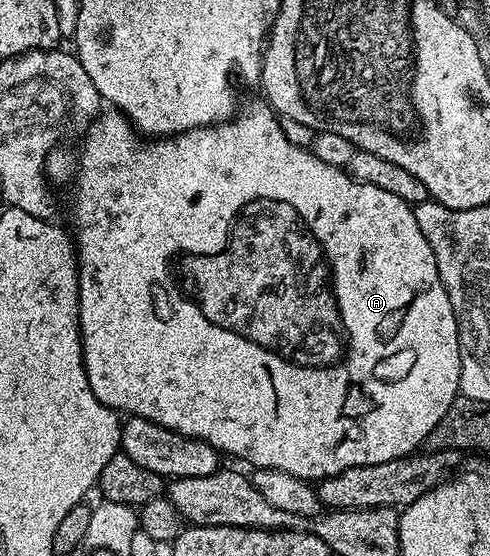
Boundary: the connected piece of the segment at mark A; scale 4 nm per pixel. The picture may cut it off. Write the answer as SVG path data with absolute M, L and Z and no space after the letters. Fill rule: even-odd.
M259 103L259 104L260 104L260 105L252 105L252 106L250 106L250 107L249 107L249 109L248 109L248 110L246 110L246 111L245 111L245 113L243 113L243 111L240 111L240 112L237 112L237 113L236 113L236 114L235 114L235 116L233 116L233 117L232 117L232 118L231 118L231 119L229 119L229 120L226 120L226 121L221 121L221 122L219 122L219 123L217 123L217 124L215 124L215 125L208 125L208 126L207 126L207 127L205 127L205 129L187 129L187 131L185 131L185 132L184 132L184 133L177 133L177 134L176 134L176 136L175 136L175 137L162 137L162 138L159 138L159 139L152 139L152 140L149 140L149 141L147 141L147 140L145 140L145 138L144 138L144 137L143 137L143 136L141 136L141 134L140 134L140 133L139 133L139 132L137 132L137 130L135 130L135 129L133 129L133 128L132 128L132 122L131 122L131 121L129 121L129 120L128 120L128 118L127 118L127 117L125 117L125 116L124 116L124 114L123 114L123 113L121 113L121 112L119 112L119 111L104 111L104 112L101 112L101 114L100 114L100 116L99 116L99 117L97 117L97 118L96 118L96 120L95 120L95 121L93 121L93 122L92 122L92 126L90 126L90 128L89 128L89 129L88 129L88 132L87 132L87 133L85 133L85 134L84 134L84 136L83 136L83 138L82 138L82 140L81 140L81 141L80 141L80 142L79 142L79 145L80 145L80 144L81 144L81 145L80 145L80 158L78 158L78 159L77 159L77 161L76 161L76 190L74 190L74 191L73 191L73 193L72 193L72 221L73 221L73 223L74 223L74 224L76 224L76 229L75 229L75 228L74 228L74 240L75 240L75 243L76 243L76 264L77 264L77 265L79 265L79 267L80 267L80 342L81 342L81 343L82 343L82 351L83 351L83 352L84 352L84 370L85 370L85 371L86 371L86 379L87 379L87 380L88 380L88 382L89 382L89 383L90 383L90 391L94 391L94 395L98 395L98 399L99 399L99 400L100 400L100 402L102 402L102 404L104 404L104 405L105 405L105 406L106 406L106 407L110 407L110 408L111 408L111 409L114 409L114 410L117 410L117 411L119 411L119 412L120 412L120 413L121 413L121 414L124 414L124 415L131 415L131 416L134 416L134 417L141 417L141 418L142 418L142 419L150 419L150 423L158 423L158 424L159 424L159 425L161 425L161 426L162 426L162 427L166 427L166 428L167 428L167 429L172 429L172 430L174 430L174 431L175 431L175 432L176 432L176 433L181 433L181 434L182 434L182 435L186 435L186 436L187 436L187 437L192 437L192 438L193 438L193 439L194 439L194 440L195 440L195 441L205 441L205 442L206 442L206 443L207 443L207 445L212 445L212 446L213 446L213 447L215 447L215 448L216 448L216 450L217 450L217 451L219 451L219 452L220 452L220 453L221 453L221 454L224 454L224 455L227 455L227 453L229 453L229 455L230 455L230 456L232 456L232 457L241 457L241 459L242 459L242 460L244 460L244 461L249 461L249 463L250 463L250 464L249 464L249 466L252 466L252 467L255 467L255 468L258 468L258 469L277 469L277 470L278 470L278 471L286 471L286 472L287 472L287 473L289 473L289 474L290 474L290 475L294 475L294 476L295 476L295 477L297 477L297 478L298 478L298 479L302 479L302 480L303 480L303 481L306 481L306 482L309 482L309 483L319 483L319 482L321 482L321 481L323 481L323 480L324 480L324 478L325 478L325 477L333 477L333 476L334 476L334 475L338 475L338 474L339 474L339 473L341 473L341 472L342 472L342 471L346 471L346 470L347 470L347 469L349 469L349 468L350 468L350 467L362 467L362 466L363 466L363 465L373 465L373 464L374 464L374 463L390 463L390 459L398 459L398 458L399 458L399 457L406 457L406 456L409 456L409 455L411 455L411 454L413 454L413 453L415 453L415 452L417 452L417 450L419 450L419 449L420 449L420 448L421 448L421 446L423 446L423 445L424 445L424 444L425 444L425 442L427 442L427 440L428 440L428 436L429 436L429 435L430 435L430 431L434 431L434 427L438 427L438 423L439 423L439 422L440 422L440 420L441 420L441 419L442 419L442 415L446 415L446 411L450 411L450 403L454 403L454 399L455 399L455 398L456 398L456 397L457 397L457 395L458 395L458 394L459 394L459 393L460 393L460 340L459 340L459 339L458 339L458 327L457 327L457 326L456 326L456 316L455 316L455 315L454 315L454 311L453 311L453 310L452 310L452 308L451 308L451 307L450 307L450 299L449 299L449 298L448 298L448 296L447 296L447 295L446 295L446 287L445 287L445 286L444 286L444 284L443 284L443 283L442 283L442 279L441 279L441 278L440 278L440 276L439 276L439 275L438 275L438 263L437 263L437 262L436 262L436 260L435 260L435 259L434 259L434 251L433 251L433 250L432 250L432 248L431 248L431 247L430 247L430 243L429 243L429 242L428 242L428 240L427 240L427 239L426 239L426 235L422 235L422 231L421 231L421 230L420 230L420 229L419 229L419 227L418 227L418 219L417 219L417 218L416 218L416 210L415 210L415 208L413 208L413 206L411 206L411 205L409 205L409 204L408 204L408 202L407 202L407 201L403 201L403 200L402 200L402 199L398 199L398 195L390 195L390 191L382 191L382 187L370 187L370 183L362 183L362 182L361 182L361 181L355 181L355 179L353 179L353 177L352 177L352 176L350 176L350 174L349 174L349 173L347 173L347 171L345 171L345 170L344 170L344 169L343 169L343 168L341 168L341 166L339 166L339 165L331 165L331 164L330 164L330 163L322 163L322 159L318 159L318 158L317 158L317 157L316 157L316 156L314 156L314 154L312 154L312 151L311 151L311 148L300 148L300 147L298 147L298 146L295 146L295 145L294 145L294 143L290 143L290 141L289 141L289 139L286 139L286 138L284 138L284 137L283 137L283 133L282 133L282 127L281 127L281 126L280 126L280 117L279 117L279 116L277 116L277 114L276 114L276 113L275 113L275 112L273 112L273 110L272 110L272 109L271 109L271 108L269 108L269 106L268 106L268 105L267 105L267 104L264 104L264 103Z

